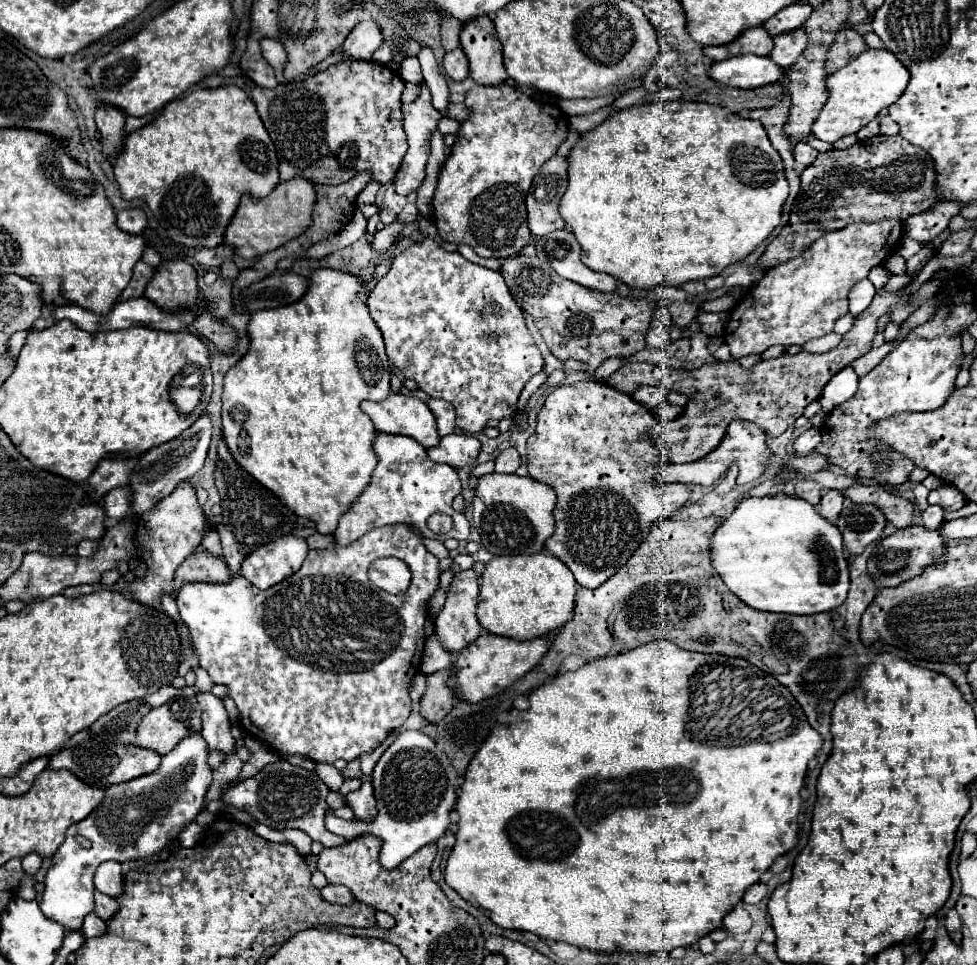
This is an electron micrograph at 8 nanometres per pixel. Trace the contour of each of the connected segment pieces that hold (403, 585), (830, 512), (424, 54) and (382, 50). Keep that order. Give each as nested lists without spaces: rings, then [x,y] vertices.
[[[394,557],[379,558],[371,563],[369,579],[387,593],[404,593],[411,581],[411,572],[404,561]]]
[[[831,489],[831,491],[825,491],[825,495],[821,497],[821,503],[819,503],[817,511],[819,511],[821,517],[825,517],[827,521],[833,523],[839,517],[839,513],[841,513],[841,505],[843,505],[841,491]]]
[[[421,47],[421,53],[419,53],[419,63],[421,63],[421,69],[423,69],[423,79],[427,83],[427,87],[431,89],[431,95],[433,95],[433,107],[443,115],[447,117],[447,107],[449,107],[449,87],[447,87],[447,81],[445,81],[445,75],[441,73],[433,53],[429,47]]]
[[[383,43],[375,53],[373,53],[373,61],[387,65],[391,61],[391,43]]]

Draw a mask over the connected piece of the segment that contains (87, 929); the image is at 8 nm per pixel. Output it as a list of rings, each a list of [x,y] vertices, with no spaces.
[[[89,913],[89,915],[85,917],[83,933],[85,933],[87,939],[89,939],[89,937],[99,937],[101,933],[105,933],[105,929],[107,929],[107,923],[105,923],[103,919],[99,919],[95,913]]]

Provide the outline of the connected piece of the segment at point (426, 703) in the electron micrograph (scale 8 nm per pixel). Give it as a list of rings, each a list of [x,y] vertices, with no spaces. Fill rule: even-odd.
[[[451,667],[427,675],[427,689],[421,697],[421,717],[429,723],[437,723],[453,709],[453,691],[447,687]]]

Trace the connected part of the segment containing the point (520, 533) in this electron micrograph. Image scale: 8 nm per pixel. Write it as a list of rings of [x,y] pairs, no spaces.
[[[491,473],[479,479],[473,501],[473,523],[479,531],[481,545],[497,557],[503,555],[533,555],[541,553],[545,541],[553,533],[555,493],[549,485],[531,477]]]

